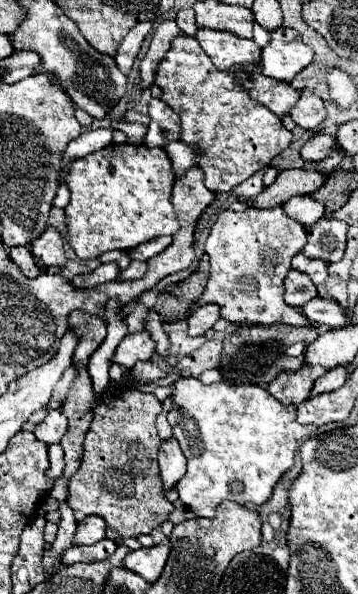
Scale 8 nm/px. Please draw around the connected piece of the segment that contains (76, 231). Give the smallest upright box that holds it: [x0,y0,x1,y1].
[65,145,179,259]

